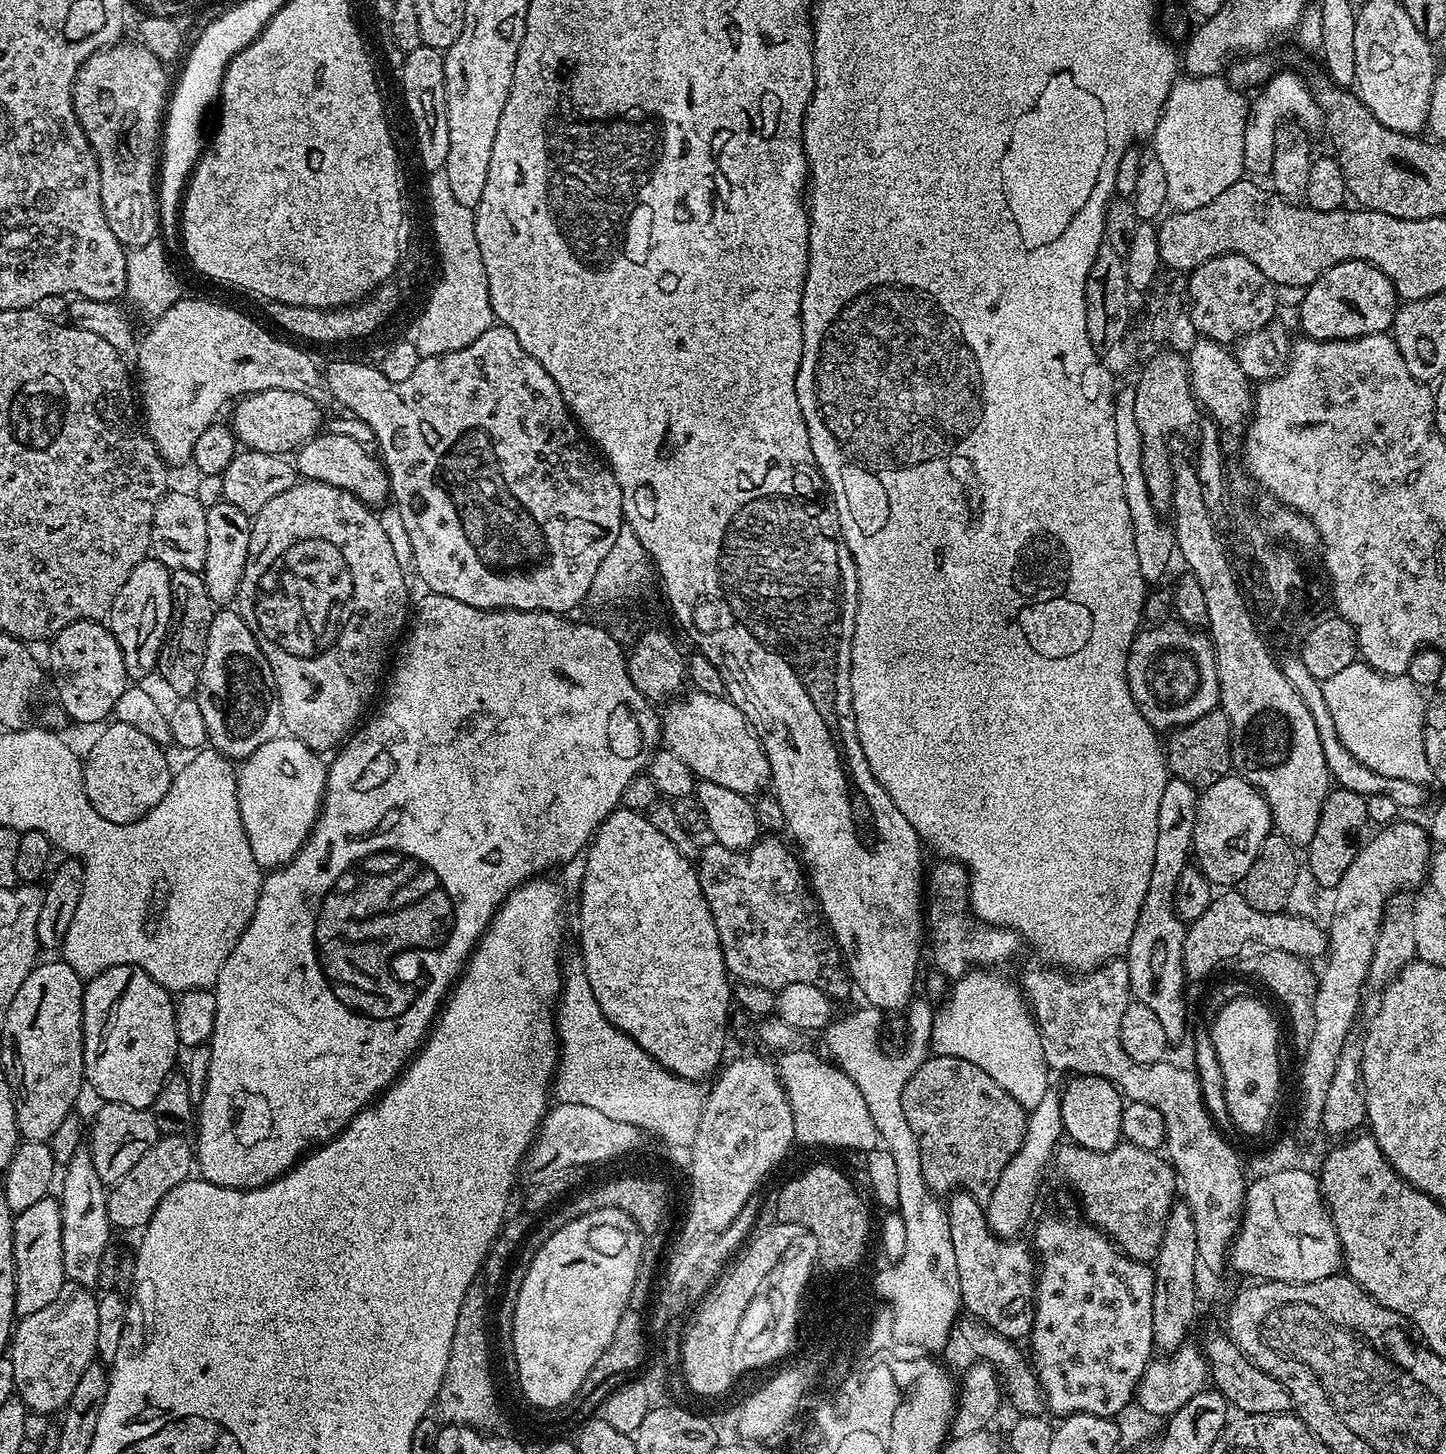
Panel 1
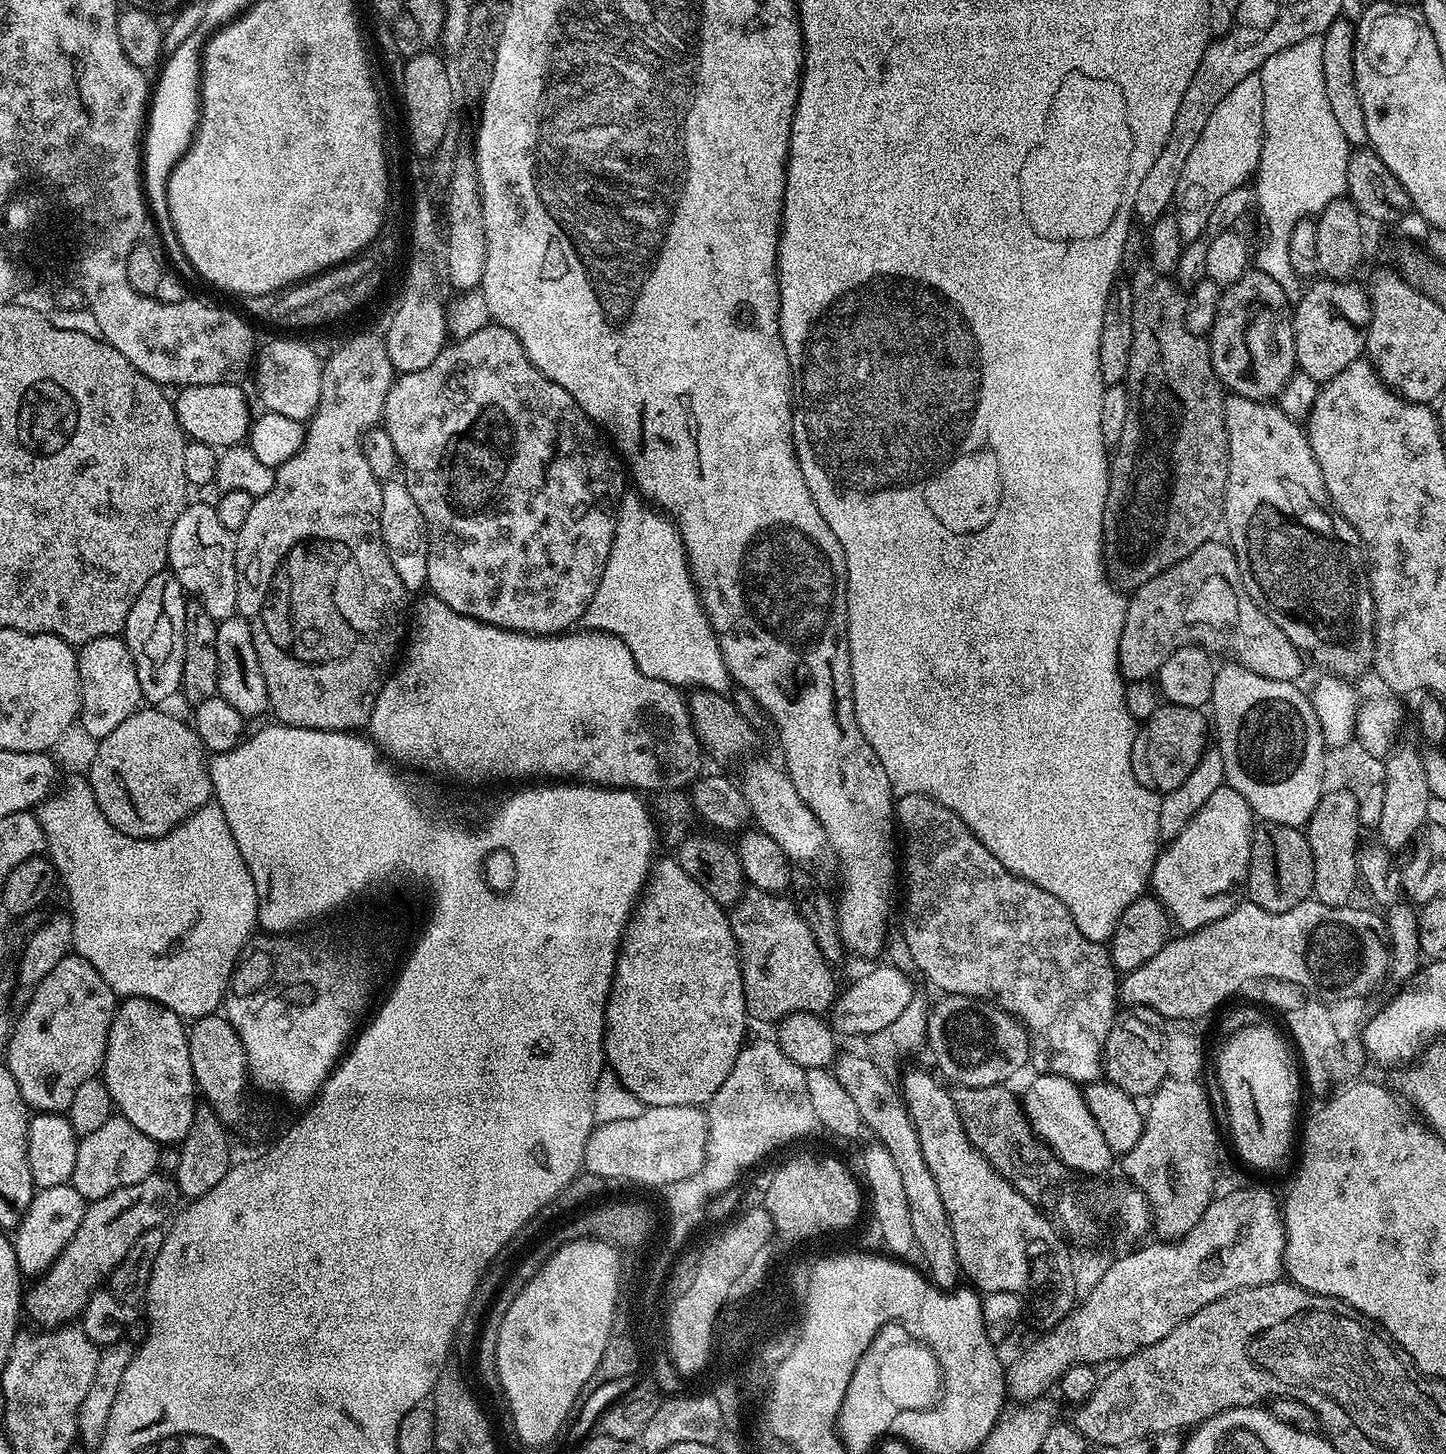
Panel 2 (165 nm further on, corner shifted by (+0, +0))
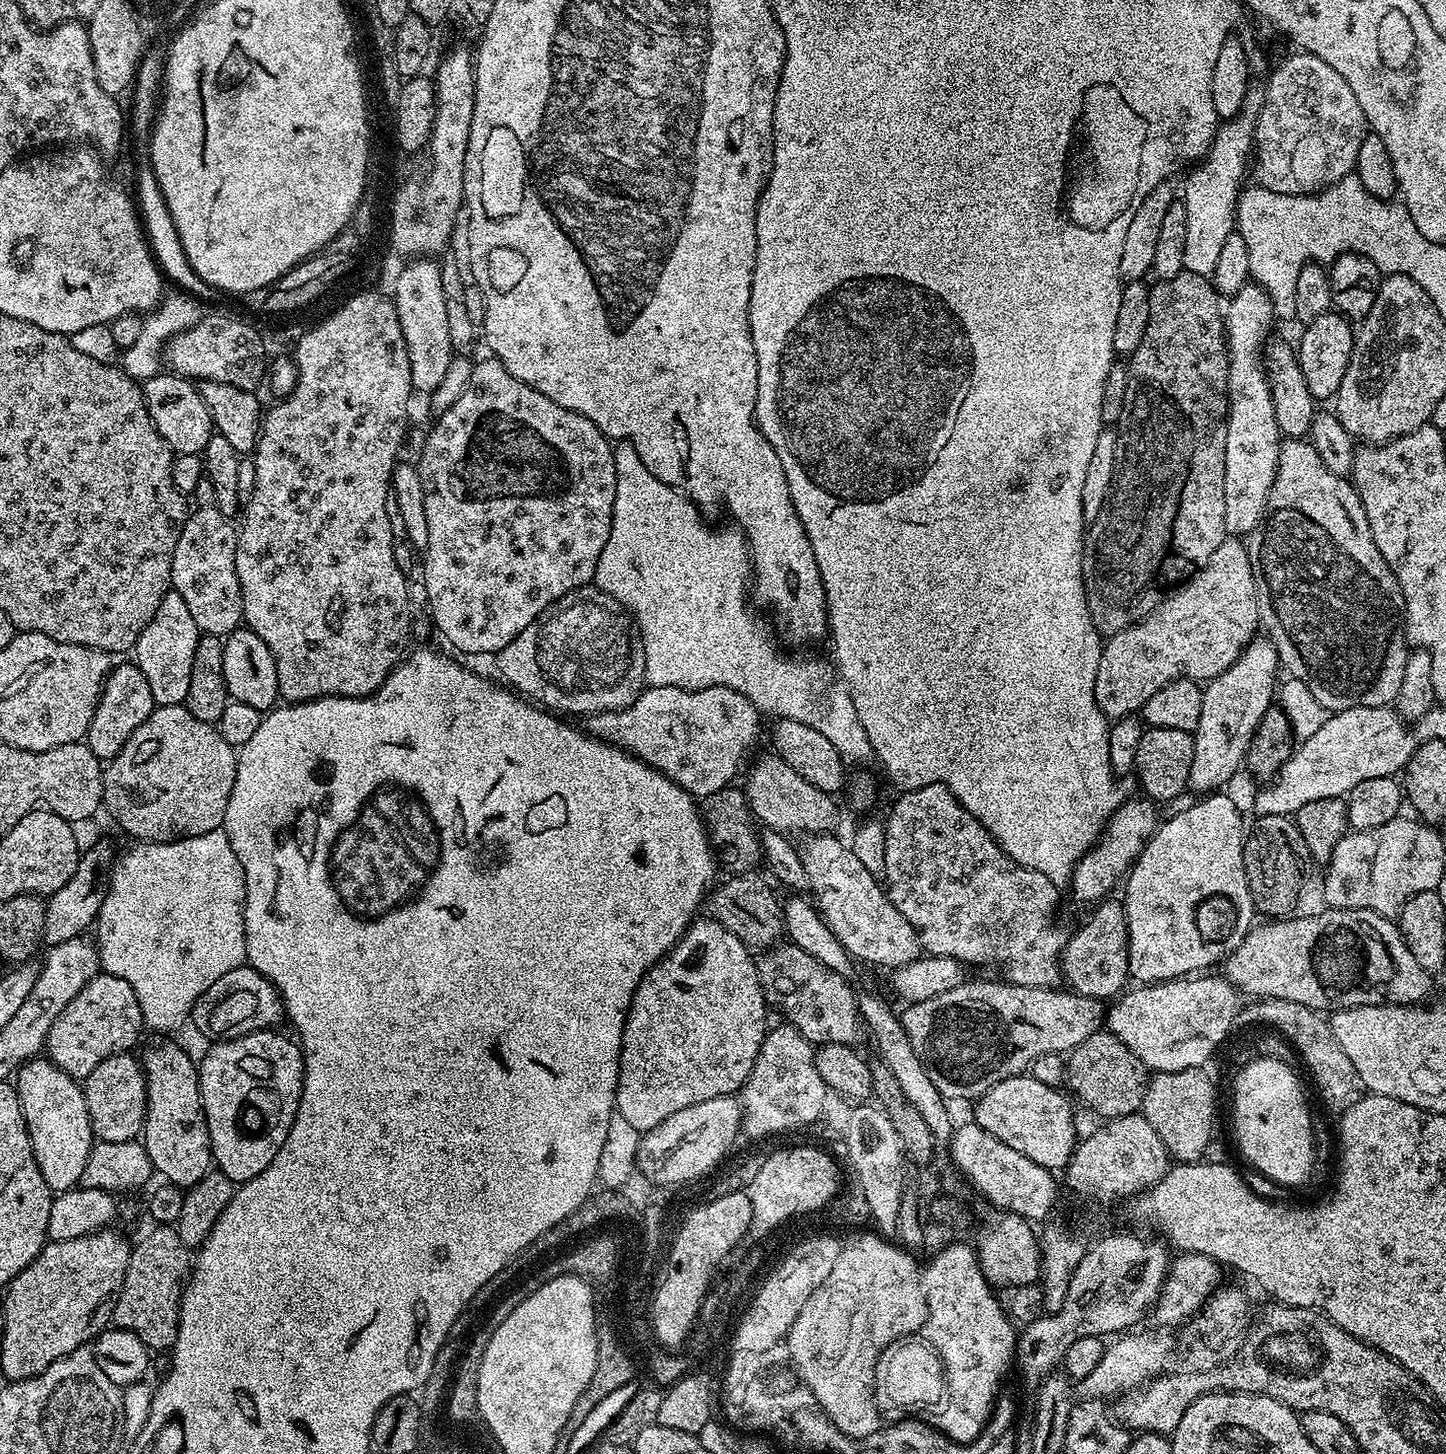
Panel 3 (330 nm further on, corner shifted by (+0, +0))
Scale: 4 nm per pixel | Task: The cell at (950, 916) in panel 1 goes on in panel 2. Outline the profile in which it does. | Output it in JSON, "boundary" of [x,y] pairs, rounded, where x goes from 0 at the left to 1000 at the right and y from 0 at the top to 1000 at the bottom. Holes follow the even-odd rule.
{"boundary":[[[627,546],[622,548],[618,553],[618,567],[621,570],[621,578],[625,580],[625,589],[624,586],[624,611],[625,608],[625,636],[624,640],[627,645],[627,651],[629,651],[629,659],[633,662],[633,668],[637,669],[647,680],[651,680],[651,683],[657,685],[674,685],[676,688],[683,688],[685,691],[689,691],[694,696],[698,696],[702,699],[709,707],[711,708],[711,717],[712,719],[712,732],[717,738],[723,740],[737,740],[743,743],[749,747],[754,746],[756,743],[761,742],[762,730],[763,728],[763,717],[768,711],[773,698],[773,669],[769,665],[769,658],[767,653],[763,649],[751,645],[748,640],[743,634],[741,627],[734,620],[729,618],[723,612],[713,608],[712,605],[707,605],[702,602],[651,552],[649,552],[642,547],[638,546]]]}

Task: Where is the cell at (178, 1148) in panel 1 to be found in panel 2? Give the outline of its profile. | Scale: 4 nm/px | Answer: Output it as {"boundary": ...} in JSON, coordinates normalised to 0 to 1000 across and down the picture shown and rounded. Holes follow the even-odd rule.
{"boundary":[[[106,807],[98,810],[98,813],[93,813],[93,816],[82,817],[79,821],[73,821],[73,824],[62,827],[57,843],[51,846],[51,851],[48,851],[33,874],[23,882],[25,884],[16,889],[15,900],[19,907],[20,905],[28,915],[41,913],[52,909],[50,907],[57,903],[61,893],[71,884],[69,882],[71,880],[73,882],[90,862],[94,852],[104,845],[111,844],[113,839],[115,840],[120,836],[119,827],[122,824],[121,814],[115,808]]]}

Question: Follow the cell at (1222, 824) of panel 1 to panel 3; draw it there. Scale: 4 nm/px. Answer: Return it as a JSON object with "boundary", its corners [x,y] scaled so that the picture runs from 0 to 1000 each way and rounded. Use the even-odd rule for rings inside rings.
{"boundary":[[[835,546],[828,553],[824,553],[822,556],[817,557],[814,561],[811,561],[808,565],[803,566],[799,572],[794,576],[788,586],[788,589],[783,595],[779,602],[779,607],[777,609],[777,616],[776,621],[779,629],[779,637],[780,638],[780,671],[784,675],[789,677],[798,677],[803,674],[812,674],[814,673],[822,673],[825,670],[832,669],[837,663],[843,664],[855,651],[862,645],[862,642],[867,638],[867,625],[866,623],[866,616],[864,609],[862,607],[862,598],[860,598],[860,579],[862,577],[862,567],[858,562],[858,558],[855,556],[855,553],[846,546]]]}

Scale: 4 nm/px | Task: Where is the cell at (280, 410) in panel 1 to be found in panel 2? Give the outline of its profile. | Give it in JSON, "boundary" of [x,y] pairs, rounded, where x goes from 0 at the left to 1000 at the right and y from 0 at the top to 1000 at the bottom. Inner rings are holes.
{"boundary":[[[165,263],[163,264],[137,264],[135,265],[127,265],[124,268],[124,273],[121,273],[122,287],[127,294],[128,301],[136,303],[145,307],[154,309],[163,305],[169,305],[173,296],[173,285],[172,286],[172,275],[166,268]]]}

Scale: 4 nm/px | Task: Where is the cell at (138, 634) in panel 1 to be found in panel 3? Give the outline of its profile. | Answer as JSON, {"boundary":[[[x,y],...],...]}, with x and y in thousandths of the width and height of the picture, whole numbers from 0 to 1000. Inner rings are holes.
{"boundary":[[[117,406],[112,414],[109,414],[107,425],[104,425],[104,428],[94,439],[93,446],[93,456],[98,461],[101,469],[104,469],[104,477],[108,485],[127,484],[131,475],[131,458],[134,455],[134,447],[139,437],[125,409]]]}

